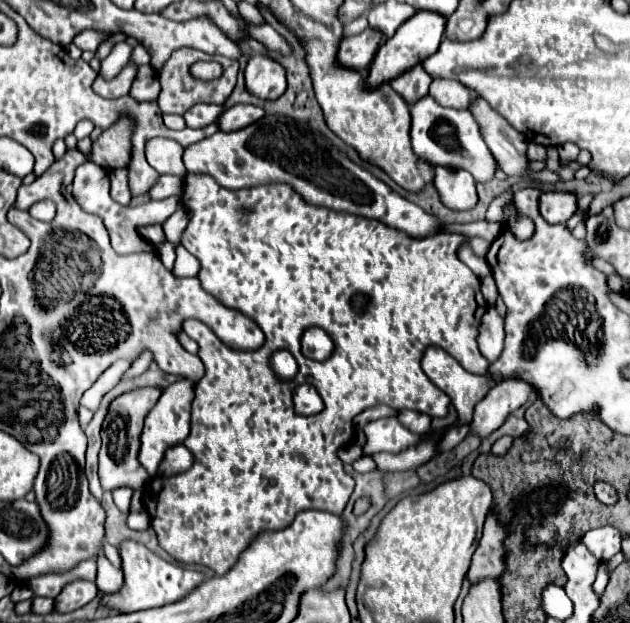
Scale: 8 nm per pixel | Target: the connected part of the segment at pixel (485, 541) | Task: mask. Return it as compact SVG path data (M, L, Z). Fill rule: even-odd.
M488 513L484 523L484 535L478 543L478 549L472 555L472 565L468 577L472 583L478 583L486 577L498 577L504 571L504 549L502 541L506 537L504 527L498 523L496 513Z

